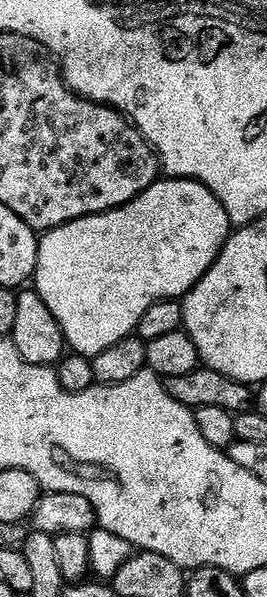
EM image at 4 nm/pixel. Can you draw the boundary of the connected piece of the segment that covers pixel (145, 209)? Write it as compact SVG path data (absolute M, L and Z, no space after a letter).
M163 177L155 182L152 187L145 189L145 193L141 193L136 199L121 205L117 209L106 211L104 215L86 215L83 219L66 223L46 232L39 241L39 256L35 266L33 287L34 290L38 291L41 301L45 301L45 305L49 305L49 313L53 313L53 317L57 317L57 325L61 325L63 335L67 338L68 348L74 354L94 357L105 353L105 349L109 349L109 345L117 345L117 341L136 334L139 330L141 317L145 317L145 313L149 313L149 309L153 309L153 305L157 305L166 299L182 300L187 292L193 290L205 277L205 273L210 267L215 264L217 257L223 252L223 246L226 245L232 234L233 228L229 221L229 213L225 213L225 205L221 205L221 201L203 183L199 182L198 179Z

